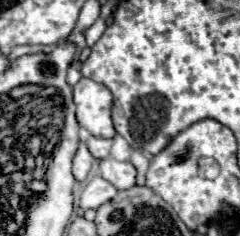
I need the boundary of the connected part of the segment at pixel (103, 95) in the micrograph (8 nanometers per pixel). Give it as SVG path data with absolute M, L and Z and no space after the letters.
M82 78L74 86L74 104L76 104L78 124L86 128L92 136L98 136L98 138L116 136L116 130L110 118L112 94L106 86L90 78Z

